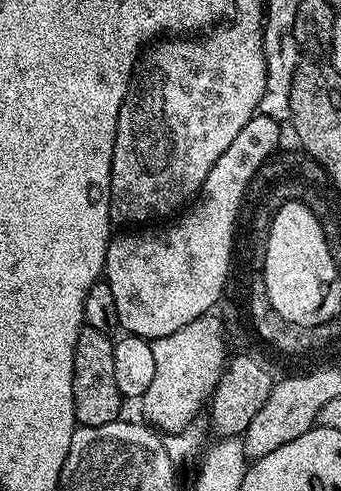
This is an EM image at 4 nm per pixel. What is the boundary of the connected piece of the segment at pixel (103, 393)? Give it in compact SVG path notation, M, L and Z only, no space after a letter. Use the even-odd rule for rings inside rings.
M83 325L80 336L76 336L76 352L74 353L74 375L72 376L72 396L74 397L74 420L78 426L99 426L100 424L108 424L109 422L119 421L120 415L118 414L122 410L124 405L124 399L119 388L116 388L116 377L115 377L115 361L113 360L115 339L111 335L105 334L104 332L96 332L96 328L91 326Z

